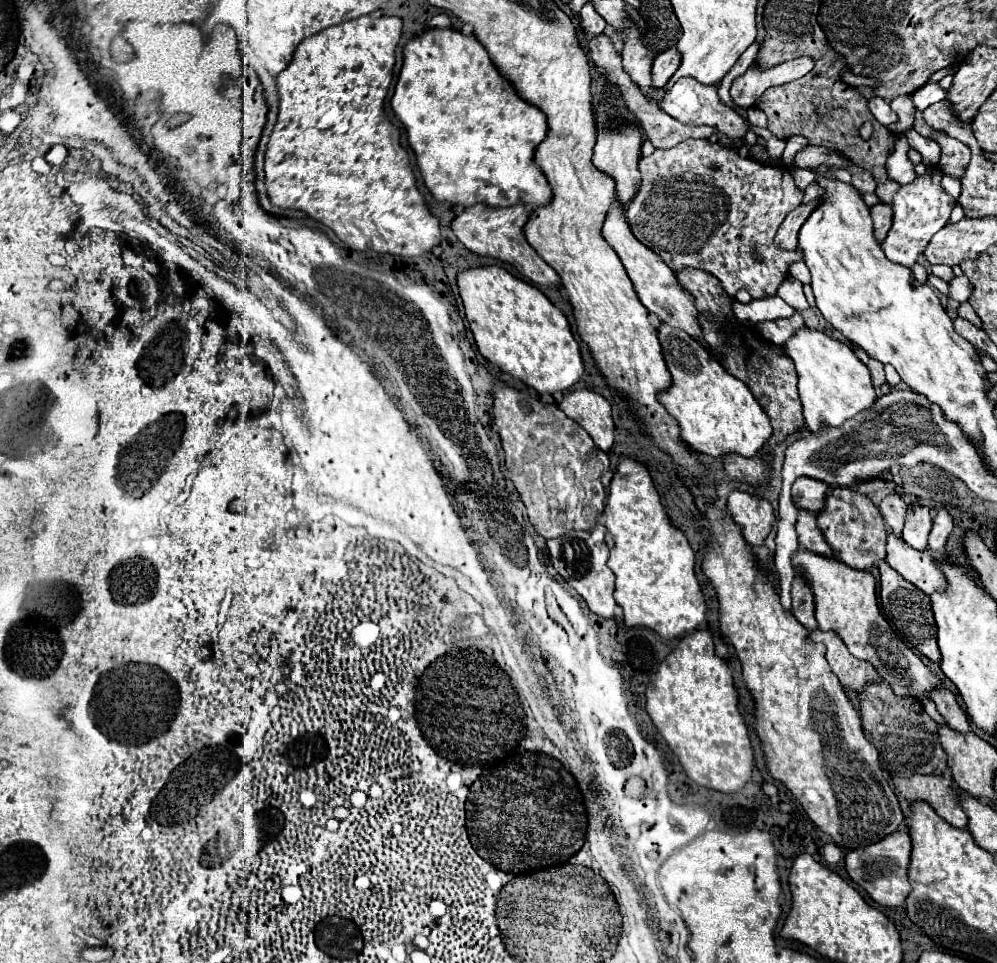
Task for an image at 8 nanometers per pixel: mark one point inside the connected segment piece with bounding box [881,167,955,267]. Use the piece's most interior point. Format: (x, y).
(921, 208)

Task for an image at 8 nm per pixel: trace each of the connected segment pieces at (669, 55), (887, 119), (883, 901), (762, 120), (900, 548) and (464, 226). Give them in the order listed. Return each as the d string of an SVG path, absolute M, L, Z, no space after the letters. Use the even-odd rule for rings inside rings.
M675 47L657 55L653 63L653 87L663 89L671 79L671 75L679 69L679 63L681 63L681 53Z
M881 97L869 99L869 109L871 109L871 113L875 119L886 127L897 121L897 115L889 107L889 103L885 103L885 99L881 99Z
M897 829L893 835L887 835L869 847L853 849L845 855L845 867L847 867L849 877L859 887L863 887L875 903L883 907L903 907L905 905L905 899L911 891L909 861L911 861L911 839L909 839L907 829Z
M751 107L751 109L747 109L747 119L749 119L749 123L751 125L755 125L755 127L767 127L767 117L763 115L763 111L761 109L757 109L757 107Z
M889 535L885 561L927 595L943 593L947 589L947 577L927 549L917 551L895 535Z
M475 203L471 207L465 207L451 223L451 229L455 237L473 253L495 257L505 263L511 263L521 271L527 279L531 279L537 285L559 285L559 275L551 265L547 265L539 253L525 241L523 225L529 219L529 209L523 205L511 205L511 207L489 207L483 203Z

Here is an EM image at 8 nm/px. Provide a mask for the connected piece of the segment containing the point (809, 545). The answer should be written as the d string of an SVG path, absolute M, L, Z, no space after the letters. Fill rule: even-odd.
M805 509L797 511L797 523L795 523L797 535L799 535L799 547L807 549L807 551L815 551L819 555L833 555L831 547L825 543L817 523L815 523L815 515L811 515Z

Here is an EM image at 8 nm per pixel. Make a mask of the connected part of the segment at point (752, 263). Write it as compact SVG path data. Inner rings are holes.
M687 139L673 149L657 149L639 161L641 185L629 203L627 219L633 235L649 245L673 271L685 267L705 269L715 275L723 289L733 297L739 289L749 291L753 299L775 295L787 275L789 263L801 259L801 253L783 253L773 245L775 231L789 211L793 211L803 193L795 187L789 169L761 165L743 159L737 151L711 143L709 139Z

